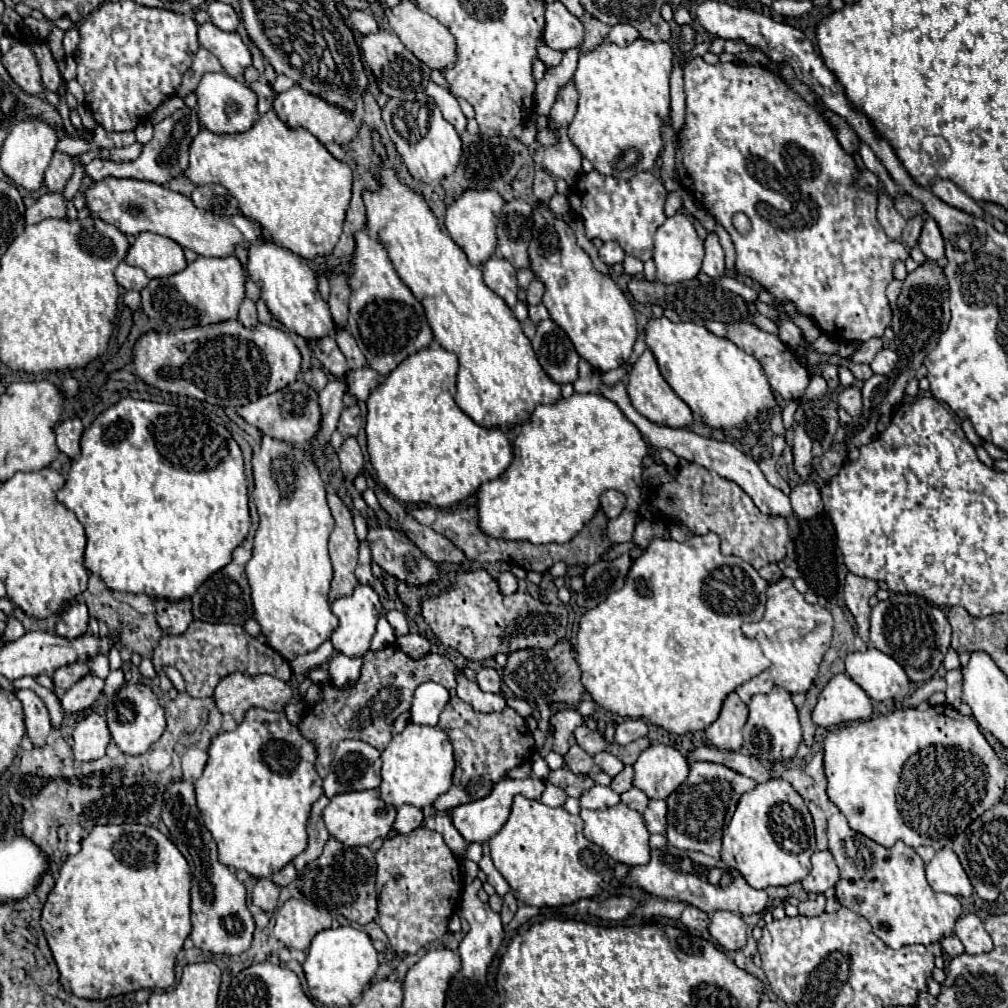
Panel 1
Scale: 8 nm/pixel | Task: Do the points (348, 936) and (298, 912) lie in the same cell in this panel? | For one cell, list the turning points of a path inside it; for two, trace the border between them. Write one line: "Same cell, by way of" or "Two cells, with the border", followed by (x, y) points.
Two cells, with the border (309, 947), (317, 933), (334, 926)

